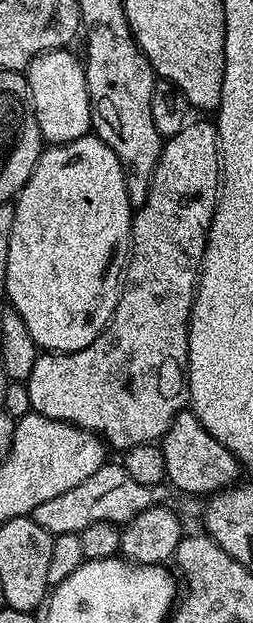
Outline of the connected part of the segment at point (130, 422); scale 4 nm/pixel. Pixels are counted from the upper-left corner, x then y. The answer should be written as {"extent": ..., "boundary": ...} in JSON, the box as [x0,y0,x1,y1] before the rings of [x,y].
{"extent":[25,119,221,450],"boundary":[[[192,119],[177,134],[166,137],[165,143],[159,150],[159,161],[151,179],[151,189],[147,195],[147,202],[134,213],[131,221],[131,250],[129,263],[125,269],[125,279],[121,284],[119,301],[110,322],[99,337],[85,350],[76,352],[43,352],[33,362],[33,374],[25,382],[29,390],[31,410],[45,418],[60,420],[66,424],[76,424],[79,428],[88,428],[103,439],[104,444],[112,449],[126,450],[142,444],[154,444],[162,441],[169,430],[169,426],[177,418],[177,414],[184,411],[189,404],[187,391],[187,327],[191,321],[191,307],[195,304],[195,289],[199,286],[199,267],[203,261],[203,251],[207,249],[207,235],[213,222],[215,205],[219,203],[219,189],[221,187],[221,161],[219,158],[219,129],[214,123],[207,120]]]}

